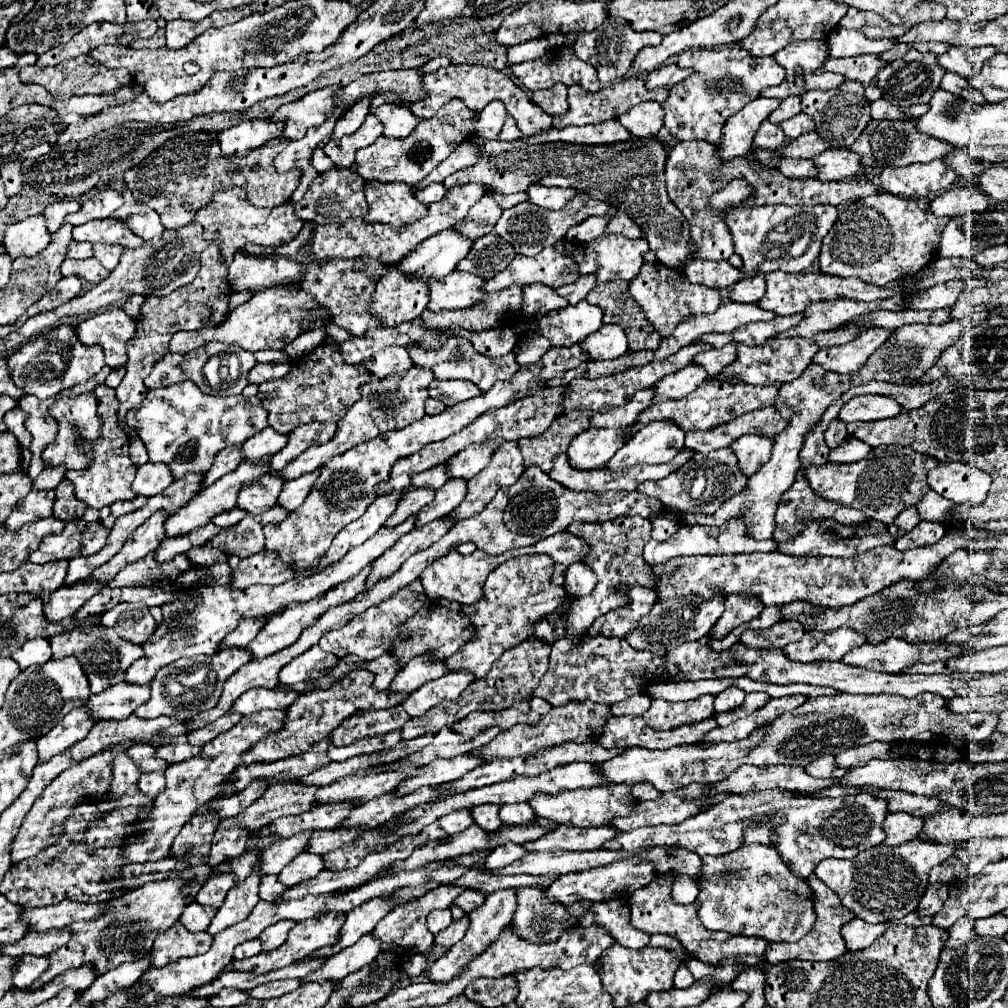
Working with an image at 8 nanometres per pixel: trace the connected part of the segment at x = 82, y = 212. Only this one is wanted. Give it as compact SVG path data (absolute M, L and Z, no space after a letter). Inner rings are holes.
M103 190L99 194L95 194L93 198L89 198L75 214L69 214L65 218L65 222L79 226L85 224L89 220L97 220L97 218L109 218L119 206L123 204L123 196L117 190Z

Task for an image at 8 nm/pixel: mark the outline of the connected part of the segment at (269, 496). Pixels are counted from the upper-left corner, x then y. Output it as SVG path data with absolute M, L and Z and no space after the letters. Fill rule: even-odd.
M263 474L263 478L257 478L251 486L243 486L243 490L239 490L237 506L251 514L261 514L277 502L281 488L283 480L277 474Z

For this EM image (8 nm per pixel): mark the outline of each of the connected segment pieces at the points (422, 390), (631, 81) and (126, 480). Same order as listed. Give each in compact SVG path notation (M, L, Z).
M417 366L407 370L407 374L387 376L383 380L375 378L375 374L369 374L369 380L359 386L361 398L353 406L349 406L347 414L337 422L335 438L331 438L331 442L327 442L323 446L311 446L311 450L305 450L299 458L295 458L289 466L285 466L279 472L279 476L285 480L299 478L305 472L313 472L313 470L321 468L329 458L345 454L347 450L355 448L357 444L363 444L389 430L401 430L409 424L413 424L415 420L421 420L425 416L425 400L429 396L427 386L431 380L433 380L433 372L427 368L417 368Z
M631 76L631 78L623 78L619 82L611 82L611 84L603 86L603 88L599 88L597 92L587 92L581 86L571 86L569 88L569 110L567 110L567 114L561 114L559 118L553 118L553 126L555 128L585 126L585 124L595 124L595 122L611 120L611 118L617 118L619 114L631 110L639 102L645 102L645 100L655 100L655 102L663 104L667 100L667 94L669 94L667 88L647 90L645 88L645 80L639 78L639 76Z
M99 384L93 390L95 398L97 398L97 414L101 420L101 434L95 442L91 442L91 450L93 450L93 458L91 458L91 466L87 470L67 470L67 480L73 482L75 486L75 496L79 500L83 500L87 506L91 508L103 508L103 506L111 506L117 500L131 500L135 498L135 494L131 492L131 482L135 478L137 468L133 466L133 462L129 460L129 438L127 434L117 426L117 398L115 398L115 390Z

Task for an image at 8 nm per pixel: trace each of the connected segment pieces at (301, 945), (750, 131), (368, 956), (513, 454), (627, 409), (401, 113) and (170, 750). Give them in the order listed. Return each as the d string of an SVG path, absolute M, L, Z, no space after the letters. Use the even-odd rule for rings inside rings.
M331 910L331 912L325 912L325 914L315 916L311 920L297 922L289 930L289 936L283 942L283 946L279 946L277 950L271 950L267 954L257 954L257 956L251 956L251 958L245 958L245 960L235 960L233 970L249 970L249 972L255 972L255 974L263 974L263 972L275 970L275 968L283 968L283 966L287 966L291 962L303 960L303 958L311 956L315 950L319 950L323 946L333 946L335 942L339 942L339 930L343 928L343 918L345 918L345 912Z
M755 98L739 114L731 116L729 122L723 126L723 140L719 142L717 150L723 160L731 160L735 156L745 156L753 144L753 136L759 124L781 104L781 100L773 98Z
M365 934L363 938L359 938L359 942L355 942L355 946L349 946L347 950L341 950L341 954L333 954L325 966L313 974L309 974L307 978L303 978L301 982L325 982L325 980L341 980L351 972L361 970L363 966L371 964L375 960L375 956L381 952L379 946L379 938L375 938L375 934Z
M515 442L501 444L495 450L489 466L481 470L475 478L471 478L471 482L467 482L467 496L451 516L455 516L457 520L465 520L481 512L487 506L487 502L491 502L495 492L503 486L515 484L523 470L525 466L517 444Z
M643 388L643 390L637 390L633 394L633 398L625 404L625 406L619 406L619 408L613 408L611 412L605 412L605 414L591 414L589 422L591 422L591 428L577 434L573 440L571 440L571 446L567 448L567 456L569 456L569 462L571 466L575 468L599 468L599 466L605 466L613 454L631 438L631 430L639 418L639 414L653 404L653 396L655 396L655 388Z
M383 104L371 110L371 114L375 114L381 120L381 124L385 126L383 134L389 138L405 138L421 122L421 118L411 114L407 106L395 106L395 104Z
M177 736L173 742L169 744L163 744L157 748L157 758L163 758L165 762L169 764L175 764L175 762L181 762L181 760L187 760L187 758L195 758L203 748L201 746L191 746L187 742L187 736Z

